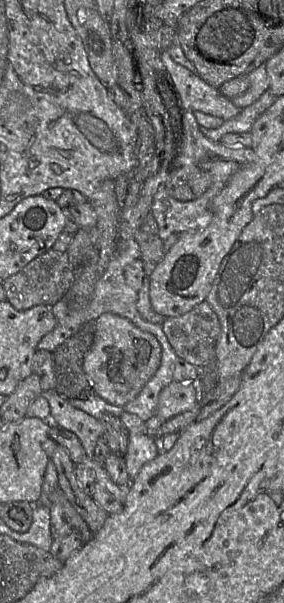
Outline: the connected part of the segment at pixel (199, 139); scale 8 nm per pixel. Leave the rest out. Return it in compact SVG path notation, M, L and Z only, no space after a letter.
M183 111L184 141L182 152L178 156L178 169L200 160L226 160L243 165L254 159L251 148L231 148L207 138L200 130L192 111Z

